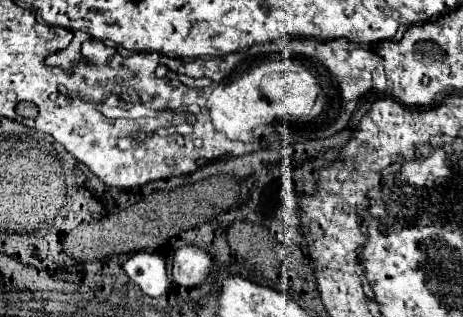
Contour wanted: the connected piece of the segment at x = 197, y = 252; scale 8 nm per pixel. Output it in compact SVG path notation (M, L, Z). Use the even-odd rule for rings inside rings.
M183 245L173 255L173 281L197 287L207 281L213 269L213 255L199 245Z

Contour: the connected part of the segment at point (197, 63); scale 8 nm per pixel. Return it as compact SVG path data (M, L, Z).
M179 59L177 61L177 65L179 67L171 67L173 71L177 71L177 73L187 73L187 75L191 75L191 77L205 77L205 69L203 69L203 59L195 59L195 61L191 61L191 63L185 63Z

